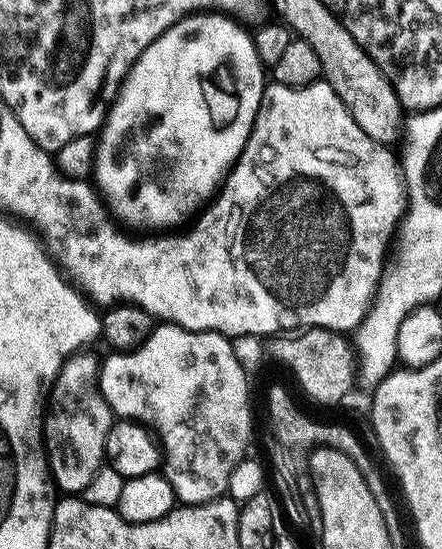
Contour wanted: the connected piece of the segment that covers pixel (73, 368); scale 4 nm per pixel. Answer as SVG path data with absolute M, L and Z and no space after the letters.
M76 352L62 364L58 376L53 378L50 393L46 398L44 416L44 449L48 452L48 468L57 491L76 496L90 484L100 466L105 465L104 449L106 436L110 432L114 415L100 391L100 362L92 354Z

